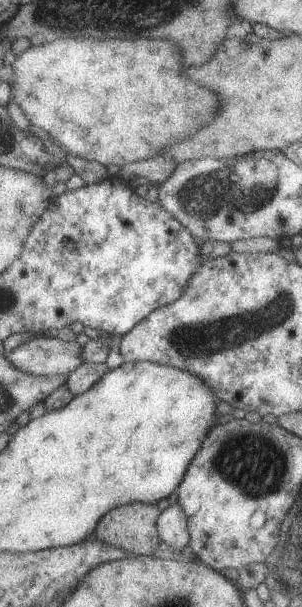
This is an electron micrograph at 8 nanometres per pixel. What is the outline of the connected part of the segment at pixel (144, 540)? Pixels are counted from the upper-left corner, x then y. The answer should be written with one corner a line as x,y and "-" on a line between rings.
131,503
116,508
109,511
109,514
101,521
97,532
98,538
137,556
156,555
163,544
160,533
160,518
163,513
164,511
161,511
155,503

